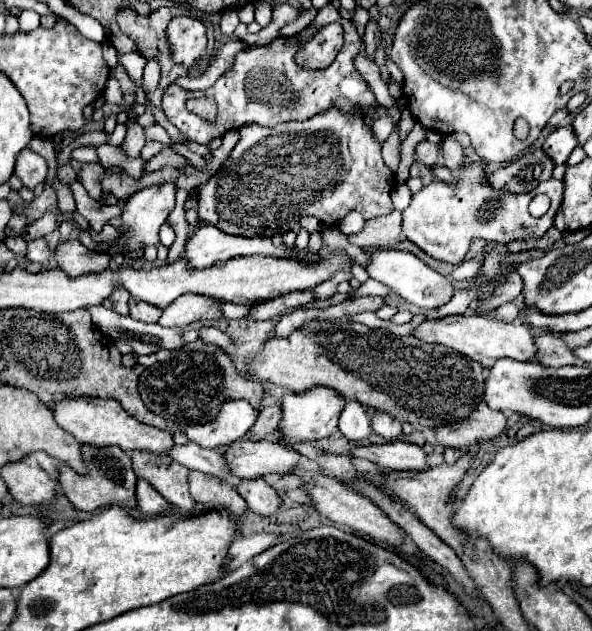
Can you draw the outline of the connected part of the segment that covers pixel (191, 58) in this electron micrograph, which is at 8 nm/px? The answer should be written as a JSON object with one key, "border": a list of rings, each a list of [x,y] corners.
{"border":[[[175,16],[165,30],[173,62],[179,66],[197,66],[197,62],[203,58],[205,48],[203,34],[203,22],[197,18]]]}

